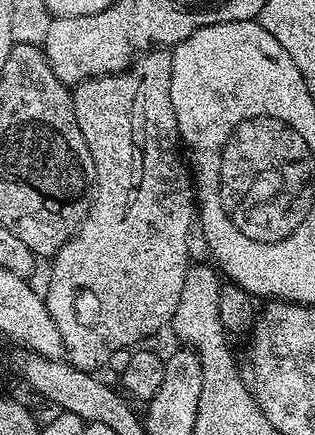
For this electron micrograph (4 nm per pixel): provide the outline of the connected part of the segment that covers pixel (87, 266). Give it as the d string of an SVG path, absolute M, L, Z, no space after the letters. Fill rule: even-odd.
M153 48L147 52L141 53L139 57L133 61L132 65L127 69L120 71L116 74L97 74L90 76L84 82L79 83L72 90L72 103L74 104L74 116L78 120L78 128L82 128L82 136L86 140L86 148L90 148L90 156L94 160L94 172L96 173L96 184L94 187L94 193L92 194L92 203L88 205L88 215L80 222L79 228L76 233L73 234L70 241L66 244L62 244L62 248L51 259L50 265L52 265L52 271L48 274L48 291L43 291L42 297L46 308L50 312L50 316L54 320L54 324L58 328L58 336L62 336L62 344L64 345L63 353L66 355L67 361L71 362L73 366L78 367L80 370L86 370L89 372L99 371L99 366L103 367L108 361L108 357L115 349L126 349L135 347L143 338L148 338L151 334L156 334L160 329L167 327L172 321L174 312L178 308L178 296L182 296L182 284L186 284L186 272L190 265L190 255L188 253L188 234L192 231L194 225L194 219L198 214L198 207L196 205L196 196L194 193L194 183L192 181L192 175L189 167L186 165L185 155L182 153L182 143L180 141L180 133L178 132L178 120L174 120L174 108L170 104L170 76L172 75L172 56L167 49Z

